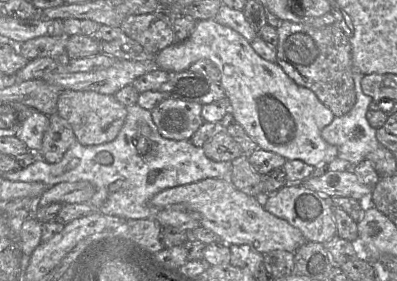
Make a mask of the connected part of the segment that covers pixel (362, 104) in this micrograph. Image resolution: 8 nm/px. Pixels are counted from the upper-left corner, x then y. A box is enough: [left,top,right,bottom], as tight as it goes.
[321,66,380,167]

